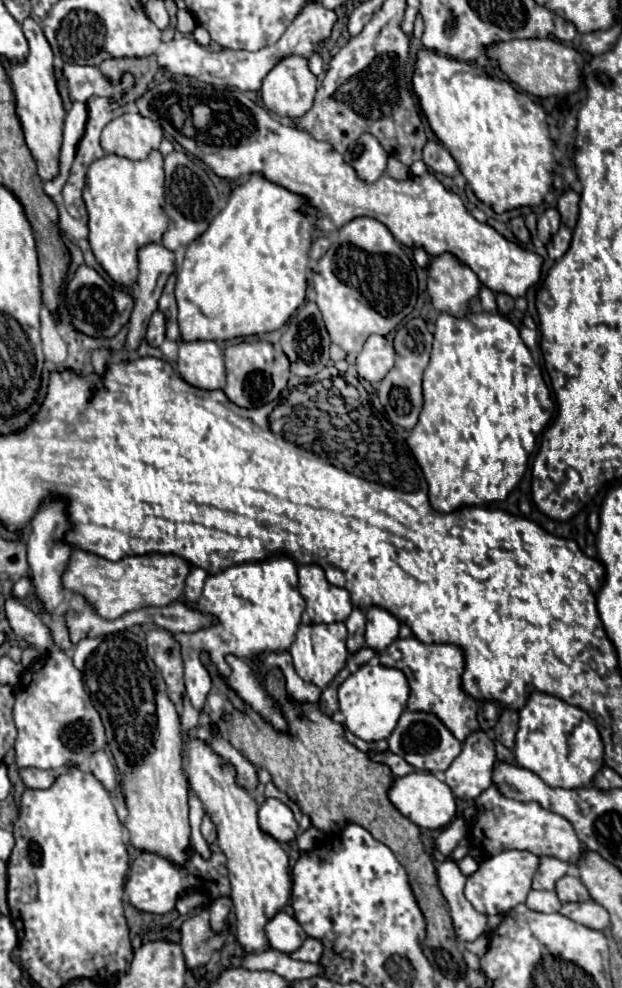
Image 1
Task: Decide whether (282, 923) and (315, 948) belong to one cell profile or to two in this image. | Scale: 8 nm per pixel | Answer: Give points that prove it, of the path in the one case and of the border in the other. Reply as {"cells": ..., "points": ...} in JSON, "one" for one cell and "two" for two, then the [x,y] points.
{"cells":"two","points":[[288,953],[297,951],[301,947],[301,944],[303,944],[303,942],[308,937]]}

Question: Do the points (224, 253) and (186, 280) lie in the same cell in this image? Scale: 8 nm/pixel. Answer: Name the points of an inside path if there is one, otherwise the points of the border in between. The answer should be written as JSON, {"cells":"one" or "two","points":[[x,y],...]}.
{"cells":"one","points":[[187,281]]}

